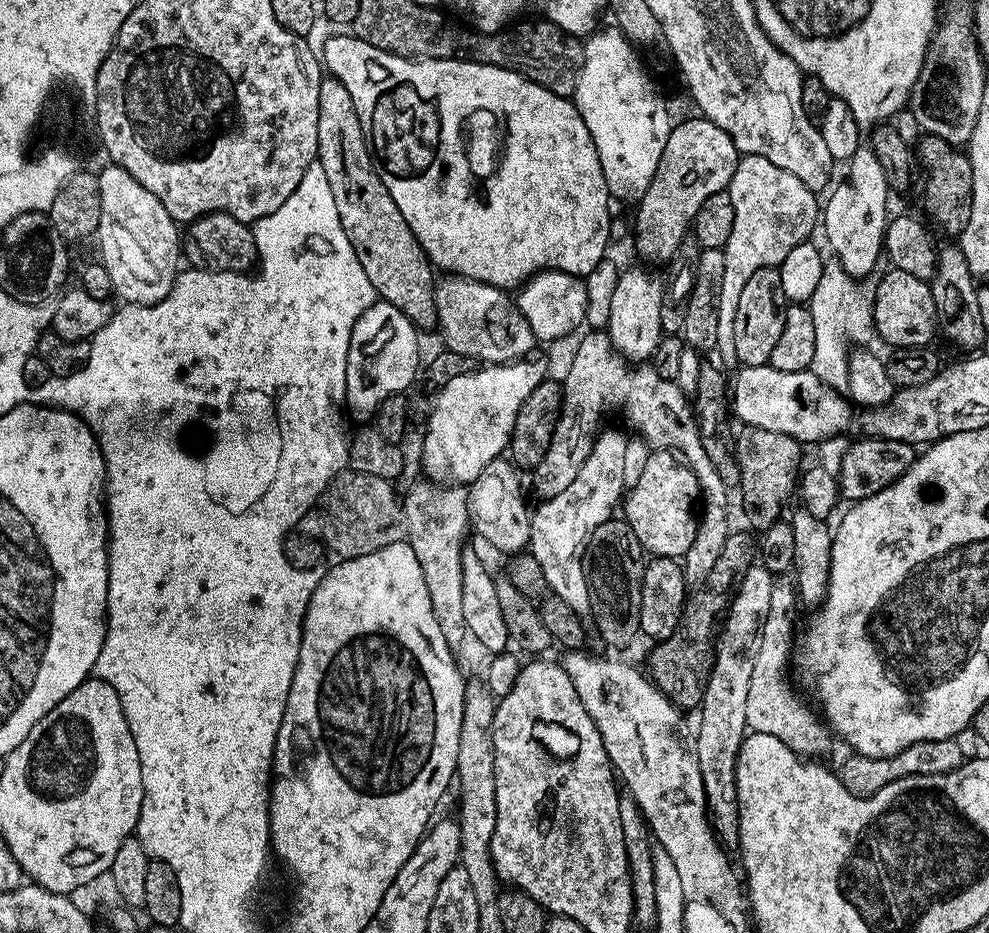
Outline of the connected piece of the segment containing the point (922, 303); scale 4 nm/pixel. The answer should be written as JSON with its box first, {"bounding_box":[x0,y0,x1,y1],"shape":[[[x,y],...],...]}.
{"bounding_box":[873,267,938,348],"shape":[[[889,267],[885,276],[879,277],[876,290],[876,299],[873,302],[873,322],[875,324],[875,335],[886,343],[897,348],[922,348],[933,343],[932,335],[937,335],[938,325],[936,322],[936,307],[932,297],[931,283],[922,278],[914,278],[914,274],[906,274],[906,270],[898,270]]]}

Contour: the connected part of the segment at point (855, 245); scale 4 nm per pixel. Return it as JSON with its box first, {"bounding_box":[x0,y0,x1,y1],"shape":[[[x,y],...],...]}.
{"bounding_box":[822,146,890,278],"shape":[[[862,146],[853,159],[847,161],[848,173],[844,181],[827,193],[828,201],[822,204],[822,232],[830,247],[840,259],[839,267],[855,278],[867,277],[876,271],[876,259],[881,259],[884,246],[884,229],[888,227],[888,196],[890,189],[886,174],[878,164],[871,147]]]}

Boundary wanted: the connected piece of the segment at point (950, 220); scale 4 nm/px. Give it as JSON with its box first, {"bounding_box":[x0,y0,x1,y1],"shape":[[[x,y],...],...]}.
{"bounding_box":[918,135,972,237],"shape":[[[925,135],[918,144],[918,160],[924,163],[928,177],[924,180],[924,208],[928,211],[927,219],[937,224],[944,232],[949,232],[949,237],[959,237],[963,232],[966,222],[970,222],[970,206],[972,205],[972,164],[968,161],[967,151],[961,150],[955,144],[948,144],[937,136]]]}

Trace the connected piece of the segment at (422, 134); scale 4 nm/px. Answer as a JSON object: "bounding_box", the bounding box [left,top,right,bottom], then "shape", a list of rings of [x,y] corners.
{"bounding_box":[322,34,612,290],"shape":[[[351,34],[332,36],[325,42],[322,64],[334,79],[346,86],[354,101],[354,110],[358,110],[358,122],[362,122],[368,149],[372,152],[372,167],[378,178],[382,178],[382,186],[390,190],[394,206],[402,210],[406,226],[410,226],[414,238],[418,238],[422,250],[437,269],[445,268],[448,271],[445,273],[465,280],[477,280],[495,288],[516,290],[537,272],[555,270],[588,278],[599,266],[608,248],[608,235],[612,232],[612,212],[608,209],[610,197],[602,174],[602,162],[598,162],[598,150],[594,150],[594,138],[590,138],[590,130],[586,130],[582,114],[578,114],[575,103],[569,97],[554,94],[541,84],[498,66],[475,64],[469,60],[407,60],[404,56],[378,50],[370,46],[370,42],[357,40]]]}

